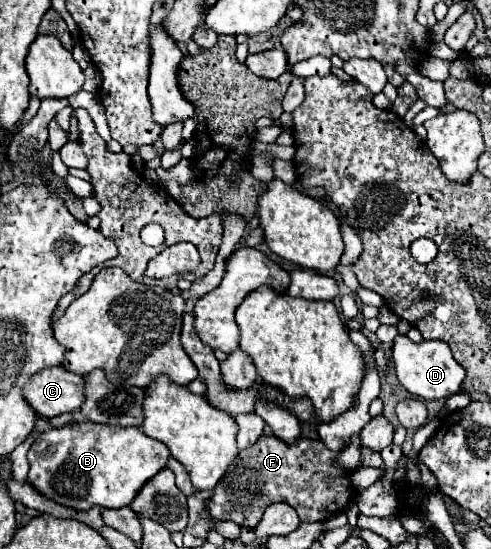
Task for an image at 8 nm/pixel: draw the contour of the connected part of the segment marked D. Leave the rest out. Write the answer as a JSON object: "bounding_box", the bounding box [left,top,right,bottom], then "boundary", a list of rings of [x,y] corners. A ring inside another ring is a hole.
{"bounding_box":[392,334,466,400],"boundary":[[[398,334],[392,342],[392,362],[396,368],[398,382],[414,396],[420,396],[424,400],[442,400],[446,396],[452,396],[460,390],[462,378],[466,376],[466,370],[452,358],[450,348],[444,342],[432,340],[432,342],[412,342],[408,336]]]}

